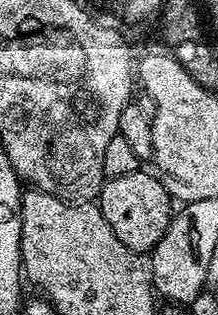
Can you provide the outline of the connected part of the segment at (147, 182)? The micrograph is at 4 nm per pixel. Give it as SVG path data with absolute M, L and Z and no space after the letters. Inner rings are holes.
M139 171L109 178L96 198L98 210L104 215L108 227L112 227L116 239L139 255L149 254L158 246L160 239L164 239L164 231L168 231L172 216L171 195L161 180L151 173Z

